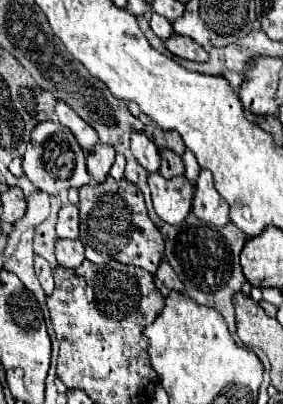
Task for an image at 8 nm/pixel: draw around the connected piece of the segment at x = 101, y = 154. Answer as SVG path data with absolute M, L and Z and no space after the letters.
M95 144L93 152L87 154L87 170L91 174L93 180L103 182L105 176L109 174L109 168L115 160L115 148L111 148L111 144Z

